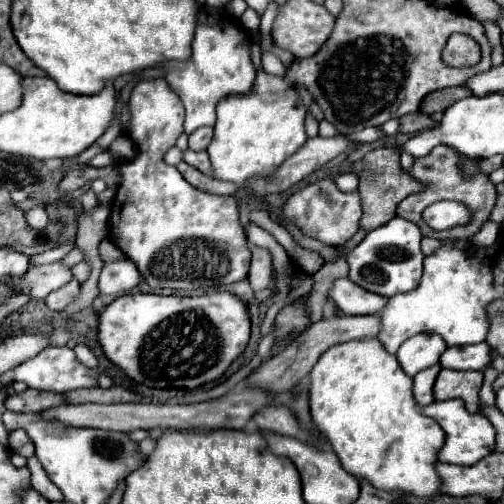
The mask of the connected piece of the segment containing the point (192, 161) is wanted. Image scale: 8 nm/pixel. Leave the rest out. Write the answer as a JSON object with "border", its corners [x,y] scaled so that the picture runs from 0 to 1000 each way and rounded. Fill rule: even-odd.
{"border":[[[369,296],[365,300],[365,319],[373,327],[389,331],[393,339],[401,339],[405,347],[425,351],[425,339],[421,339],[421,327],[417,327],[417,315],[413,315],[413,304],[409,300],[377,300],[377,296]]]}

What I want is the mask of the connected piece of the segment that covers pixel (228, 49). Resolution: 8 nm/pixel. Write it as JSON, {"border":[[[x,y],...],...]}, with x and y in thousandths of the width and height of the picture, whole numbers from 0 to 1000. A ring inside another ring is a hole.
{"border":[[[444,34],[444,46],[397,50],[389,54],[381,113],[361,125],[325,125],[329,161],[349,181],[369,216],[365,264],[385,264],[393,252],[425,248],[429,240],[429,204],[452,188],[492,185],[504,165],[504,129],[492,113],[492,69],[472,58],[472,46],[456,34]]]}

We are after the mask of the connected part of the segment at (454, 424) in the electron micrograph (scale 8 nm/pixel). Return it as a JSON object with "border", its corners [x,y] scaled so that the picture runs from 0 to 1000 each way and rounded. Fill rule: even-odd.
{"border":[[[889,792],[889,796],[861,796],[857,804],[845,804],[837,812],[841,823],[869,835],[869,843],[885,859],[885,879],[869,899],[869,911],[877,919],[901,919],[901,923],[940,923],[976,895],[984,895],[984,851],[980,843],[952,819],[929,819],[917,792]]]}

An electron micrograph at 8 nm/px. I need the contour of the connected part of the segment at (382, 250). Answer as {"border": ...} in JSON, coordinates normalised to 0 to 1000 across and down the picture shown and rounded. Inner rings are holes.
{"border":[[[794,431],[774,435],[766,446],[734,458],[722,470],[722,478],[702,498],[690,502],[690,526],[694,526],[690,554],[722,569],[726,577],[762,589],[778,589],[798,577],[817,577],[837,550],[841,506],[833,498],[833,474],[837,462],[821,442]]]}

